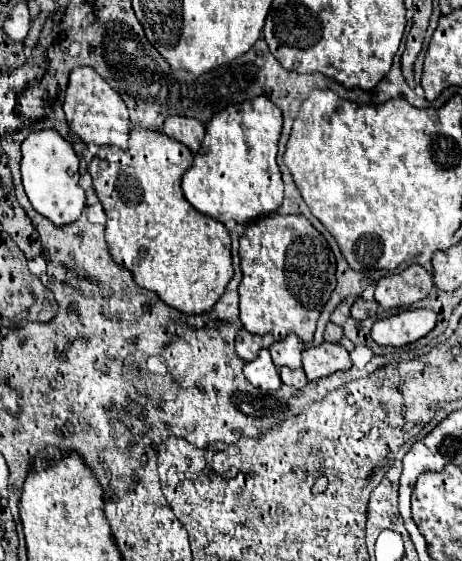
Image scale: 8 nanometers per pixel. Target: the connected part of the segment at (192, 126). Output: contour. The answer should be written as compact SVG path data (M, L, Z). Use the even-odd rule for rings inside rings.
M168 117L164 121L162 131L168 137L174 137L176 141L184 143L192 153L196 153L200 149L202 137L204 137L204 125L190 117Z

